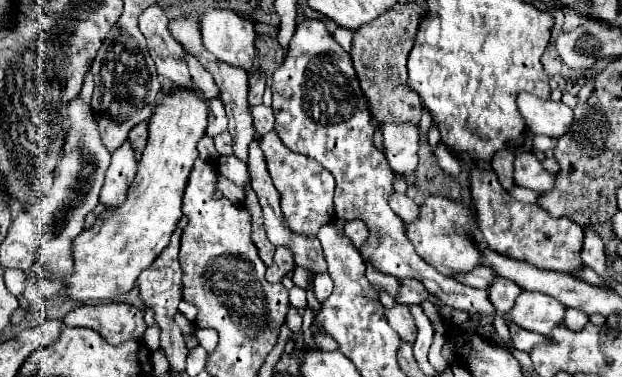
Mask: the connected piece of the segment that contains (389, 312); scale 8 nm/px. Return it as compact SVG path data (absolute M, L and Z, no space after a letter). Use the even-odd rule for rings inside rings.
M394 305L392 309L384 309L384 317L388 325L400 335L402 341L414 341L416 339L416 323L410 311L404 305Z

